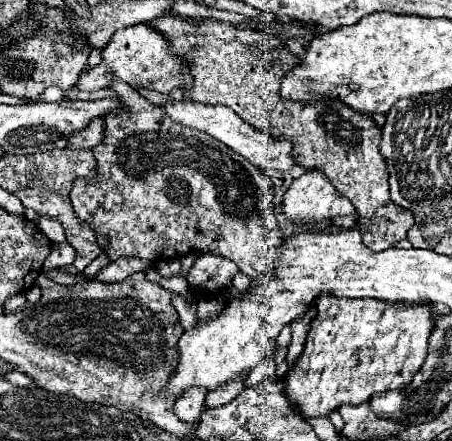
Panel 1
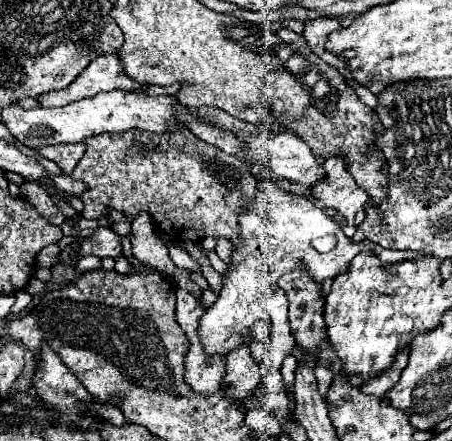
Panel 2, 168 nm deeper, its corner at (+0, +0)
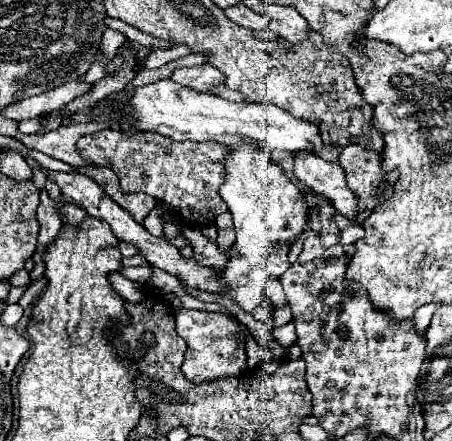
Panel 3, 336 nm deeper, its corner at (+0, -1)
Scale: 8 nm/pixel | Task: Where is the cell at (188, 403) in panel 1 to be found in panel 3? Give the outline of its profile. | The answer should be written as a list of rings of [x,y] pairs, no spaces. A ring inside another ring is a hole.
[[[184,306],[178,308],[174,314],[176,314],[176,332],[188,344],[182,372],[190,382],[202,384],[202,382],[212,382],[218,378],[242,374],[242,370],[246,368],[246,350],[244,350],[246,330],[236,320],[220,312],[188,310]]]

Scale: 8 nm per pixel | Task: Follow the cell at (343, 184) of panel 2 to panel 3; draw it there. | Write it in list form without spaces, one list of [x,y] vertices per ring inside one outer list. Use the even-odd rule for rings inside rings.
[[[350,144],[342,148],[338,164],[346,172],[346,184],[354,194],[358,196],[358,212],[370,210],[378,204],[378,186],[380,182],[394,182],[398,178],[396,172],[384,174],[380,166],[380,154],[374,150],[368,150],[364,146]]]

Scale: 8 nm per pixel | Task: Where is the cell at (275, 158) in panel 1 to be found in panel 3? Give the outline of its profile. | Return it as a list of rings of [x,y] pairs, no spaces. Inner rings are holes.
[[[294,154],[294,176],[318,196],[324,196],[346,218],[356,218],[356,196],[348,190],[344,170],[338,164],[326,162],[316,154]]]

